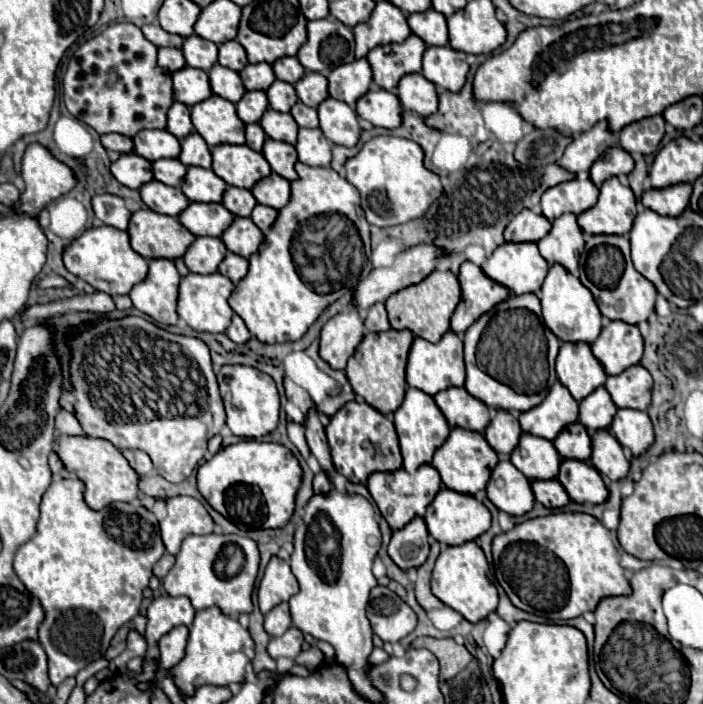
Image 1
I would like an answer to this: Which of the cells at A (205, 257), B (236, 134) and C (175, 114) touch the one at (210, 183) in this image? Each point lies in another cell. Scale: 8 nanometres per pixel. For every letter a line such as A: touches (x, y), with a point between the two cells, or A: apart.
A: apart
B: apart
C: apart

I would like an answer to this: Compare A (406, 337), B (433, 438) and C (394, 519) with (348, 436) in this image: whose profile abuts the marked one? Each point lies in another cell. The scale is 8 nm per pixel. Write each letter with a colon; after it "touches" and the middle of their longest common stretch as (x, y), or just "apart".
A: touches (372, 406)
B: touches (398, 441)
C: touches (381, 471)

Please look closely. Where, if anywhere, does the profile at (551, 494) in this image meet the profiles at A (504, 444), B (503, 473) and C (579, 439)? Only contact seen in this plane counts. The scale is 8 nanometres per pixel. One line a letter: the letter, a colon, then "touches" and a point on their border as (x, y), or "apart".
A: apart
B: touches (532, 491)
C: apart

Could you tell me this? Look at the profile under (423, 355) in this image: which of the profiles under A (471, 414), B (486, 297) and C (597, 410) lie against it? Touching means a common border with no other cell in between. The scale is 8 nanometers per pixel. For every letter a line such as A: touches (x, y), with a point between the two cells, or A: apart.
A: touches (447, 387)
B: touches (455, 332)
C: apart

